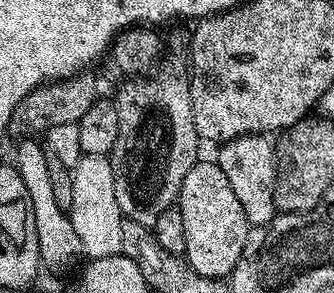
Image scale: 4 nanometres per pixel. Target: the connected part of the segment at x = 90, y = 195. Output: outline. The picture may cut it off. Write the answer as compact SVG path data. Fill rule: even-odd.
M86 154L71 171L74 201L66 211L66 218L72 222L80 250L84 254L88 253L89 259L121 253L122 224L125 217L119 210L114 172L111 171L109 159L102 154Z

